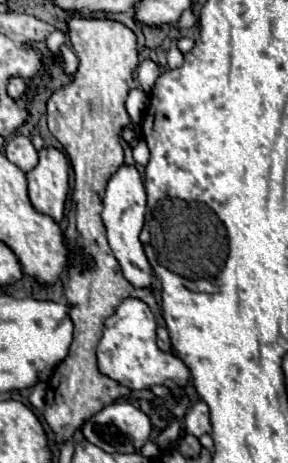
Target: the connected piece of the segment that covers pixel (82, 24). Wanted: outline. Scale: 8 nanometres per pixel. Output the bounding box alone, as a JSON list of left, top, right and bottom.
[44,17,172,445]

